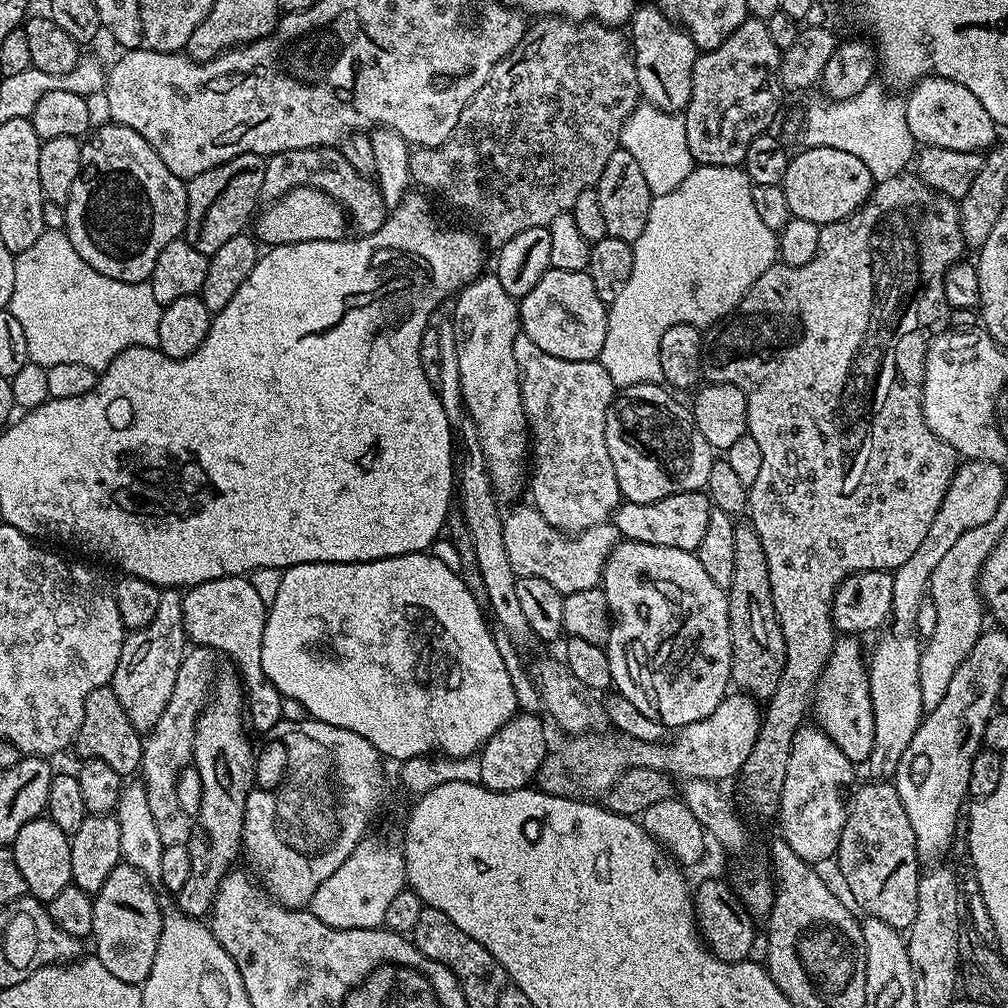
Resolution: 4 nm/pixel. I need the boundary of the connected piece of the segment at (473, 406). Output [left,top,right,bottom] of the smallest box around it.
[452,274,530,501]

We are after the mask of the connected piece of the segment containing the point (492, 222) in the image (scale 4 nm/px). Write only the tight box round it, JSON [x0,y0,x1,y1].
[409,16,641,250]

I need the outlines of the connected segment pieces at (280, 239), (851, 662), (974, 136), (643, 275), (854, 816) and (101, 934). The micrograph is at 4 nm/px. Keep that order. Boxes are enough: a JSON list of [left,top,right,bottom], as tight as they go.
[[254,188,350,246],[814,638,874,762],[902,76,998,153],[598,164,778,390],[834,783,922,930],[91,862,162,985]]

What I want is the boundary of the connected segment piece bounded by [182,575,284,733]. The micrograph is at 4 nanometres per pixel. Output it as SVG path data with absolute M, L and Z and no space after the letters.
M247 575L214 578L194 585L182 596L184 632L189 641L196 645L199 640L212 640L212 648L217 653L225 652L236 663L235 671L244 686L246 720L253 733L271 733L283 714L284 697L274 682L266 678L266 670L262 670L262 634L266 634L267 617L268 605L262 602Z

